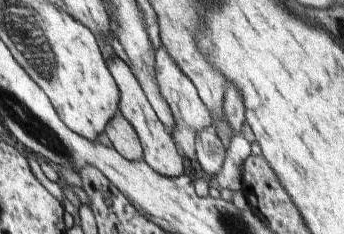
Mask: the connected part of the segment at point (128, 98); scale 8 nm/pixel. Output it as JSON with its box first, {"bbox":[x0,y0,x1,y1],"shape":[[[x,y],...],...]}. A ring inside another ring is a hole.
{"bbox":[105,55,188,177],"shape":[[[117,55],[114,58],[106,58],[105,64],[110,68],[110,72],[119,86],[120,101],[118,112],[131,123],[131,126],[135,128],[136,135],[139,136],[142,142],[143,160],[146,160],[148,166],[158,171],[160,175],[174,177],[188,174],[186,160],[179,154],[174,140],[166,132],[163,123],[159,120],[159,116],[155,114],[151,102],[147,99],[147,94],[143,91],[141,84],[137,82],[131,72],[131,68]]]}

